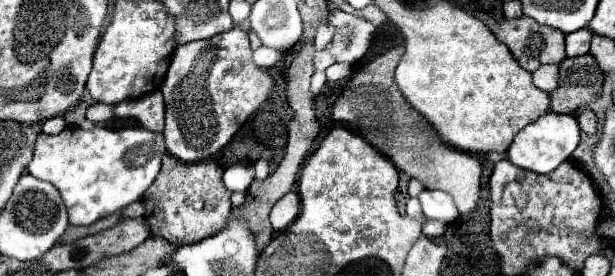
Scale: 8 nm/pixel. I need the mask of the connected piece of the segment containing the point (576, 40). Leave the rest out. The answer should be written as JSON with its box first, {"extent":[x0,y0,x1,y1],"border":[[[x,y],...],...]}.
{"extent":[566,28,592,56],"border":[[[588,28],[570,32],[570,34],[566,34],[566,54],[584,56],[590,50],[590,42],[592,42],[592,32]]]}

